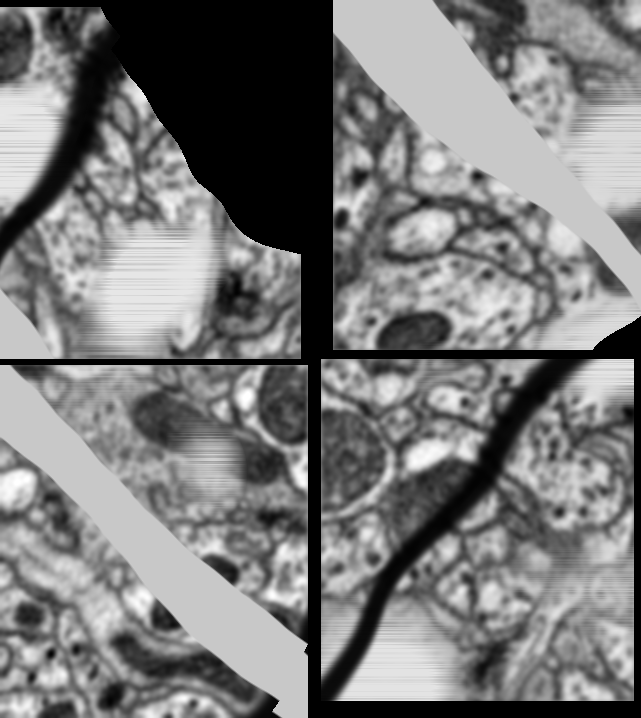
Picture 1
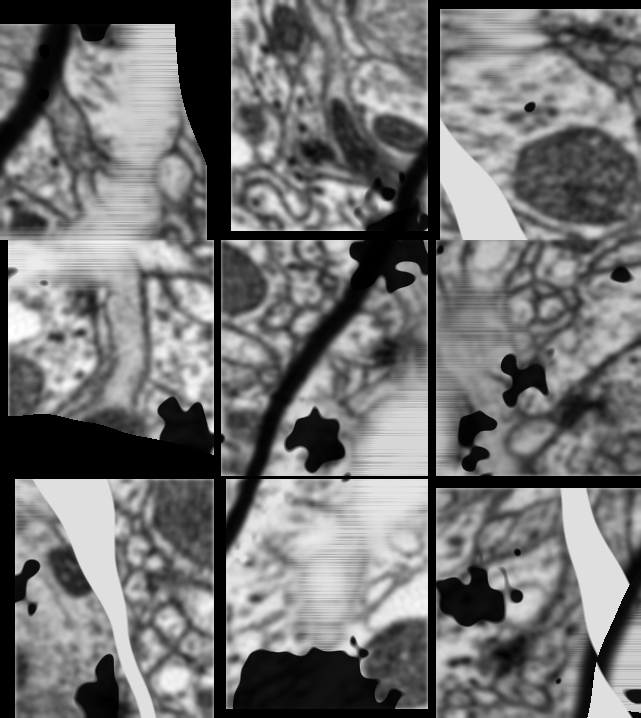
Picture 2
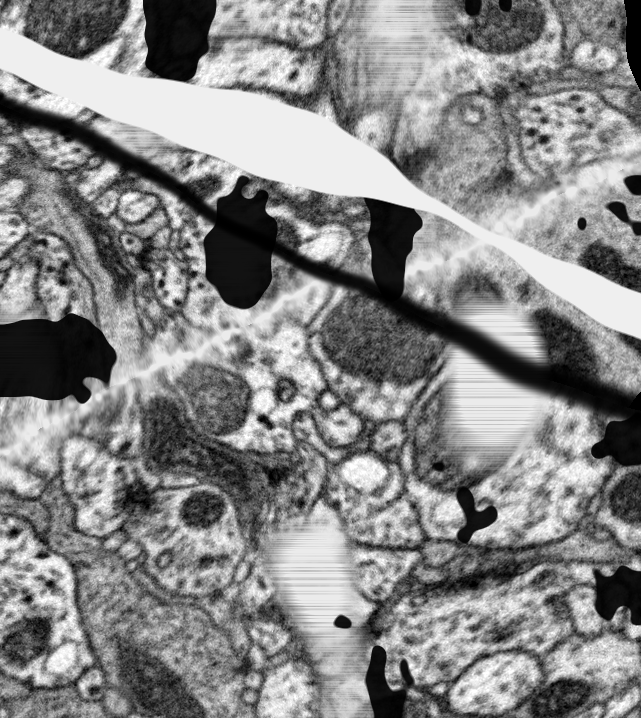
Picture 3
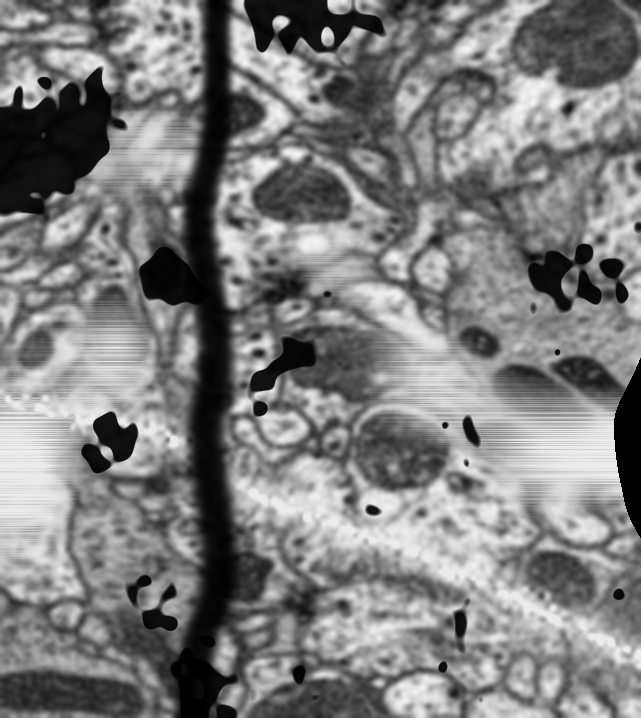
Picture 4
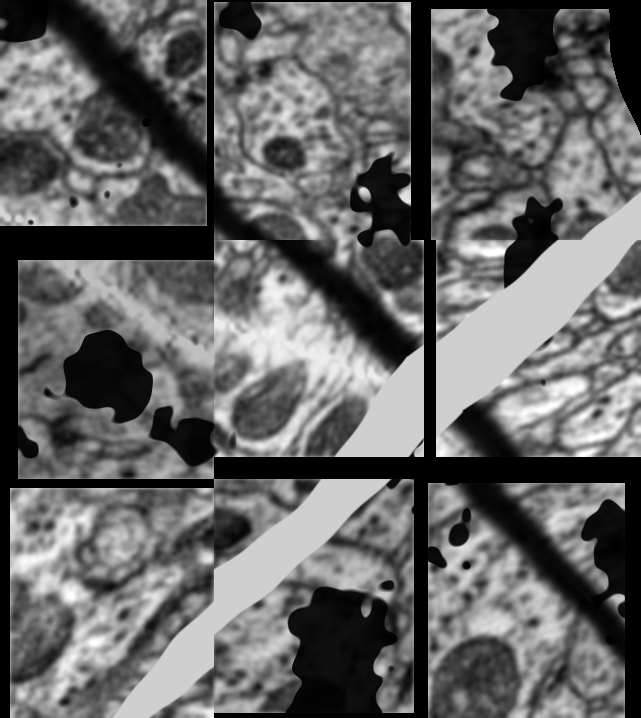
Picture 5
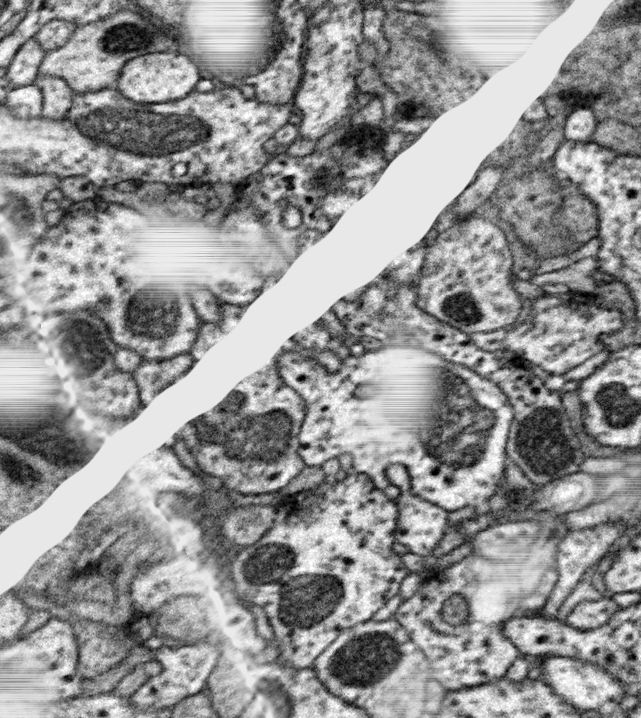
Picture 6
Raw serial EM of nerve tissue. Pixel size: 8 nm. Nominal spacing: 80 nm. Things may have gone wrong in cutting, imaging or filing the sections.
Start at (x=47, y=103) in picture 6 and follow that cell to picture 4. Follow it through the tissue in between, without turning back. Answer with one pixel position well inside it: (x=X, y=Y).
(x=519, y=680)

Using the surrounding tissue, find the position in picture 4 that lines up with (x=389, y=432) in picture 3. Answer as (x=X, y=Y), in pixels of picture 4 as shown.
(x=333, y=429)

